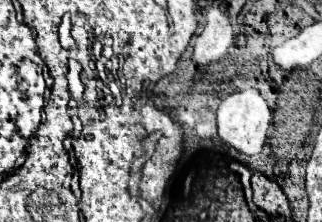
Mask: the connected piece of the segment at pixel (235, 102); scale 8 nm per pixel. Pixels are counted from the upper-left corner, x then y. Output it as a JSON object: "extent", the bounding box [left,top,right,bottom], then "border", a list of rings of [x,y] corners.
{"extent":[218,89,272,155],"border":[[[256,89],[232,93],[218,107],[218,135],[220,135],[220,139],[244,155],[256,155],[262,151],[262,147],[268,139],[270,125],[272,125],[272,111]]]}

